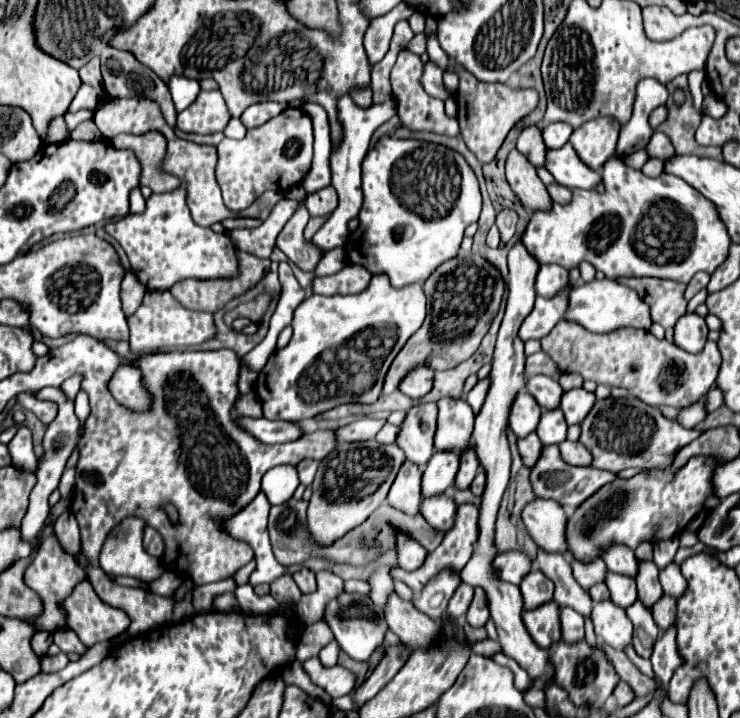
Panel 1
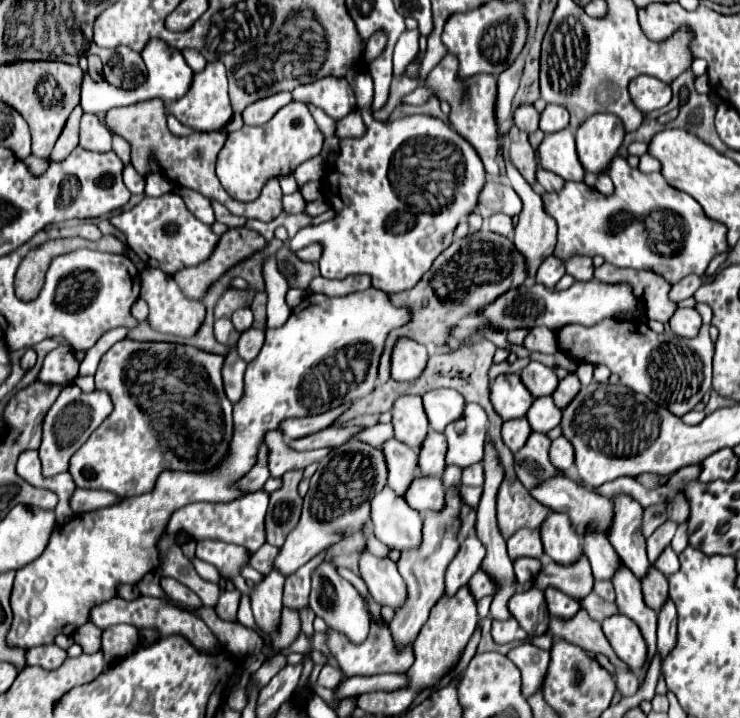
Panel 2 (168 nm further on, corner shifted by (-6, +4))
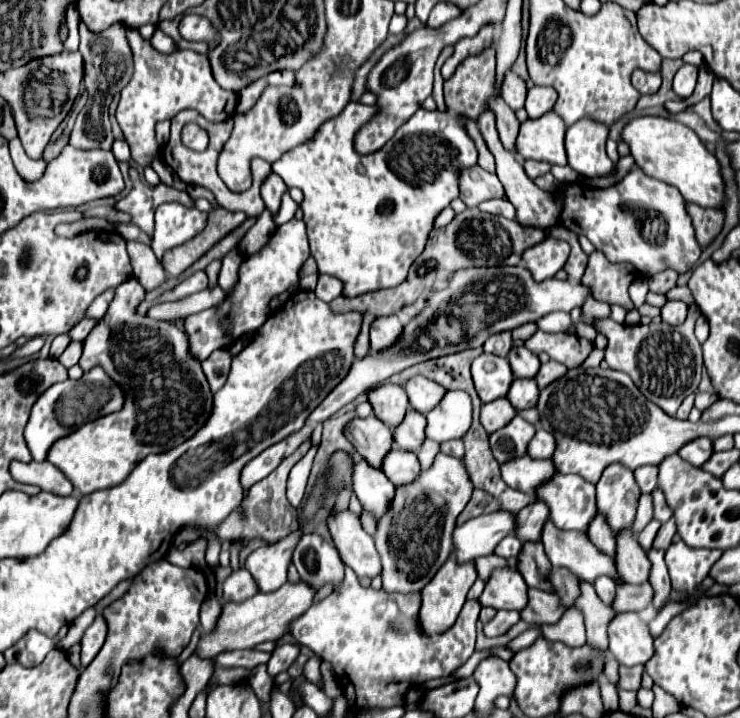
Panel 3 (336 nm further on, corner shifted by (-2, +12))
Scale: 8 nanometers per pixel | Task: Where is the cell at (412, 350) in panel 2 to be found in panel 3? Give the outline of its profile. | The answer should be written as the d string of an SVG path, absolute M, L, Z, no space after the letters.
M382 316L376 318L376 322L370 328L370 348L372 352L382 352L384 348L392 348L396 340L400 340L400 332L404 326L396 316Z

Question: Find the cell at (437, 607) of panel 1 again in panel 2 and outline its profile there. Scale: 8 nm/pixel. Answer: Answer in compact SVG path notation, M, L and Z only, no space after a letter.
M468 536L460 544L460 550L454 556L454 560L450 562L448 572L446 572L446 594L448 596L456 594L458 588L468 584L468 580L480 568L484 556L486 556L486 548L476 536Z

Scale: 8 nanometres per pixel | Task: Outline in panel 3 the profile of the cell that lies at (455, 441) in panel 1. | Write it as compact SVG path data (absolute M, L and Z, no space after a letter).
M424 376L410 378L404 388L406 388L412 410L420 414L426 414L428 410L436 408L436 404L440 404L440 398L444 398L444 392L446 392L446 388L440 388L440 384Z

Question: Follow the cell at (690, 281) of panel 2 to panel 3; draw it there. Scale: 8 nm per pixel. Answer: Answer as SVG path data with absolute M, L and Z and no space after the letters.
M664 270L664 272L658 272L652 278L648 278L650 290L658 292L658 294L666 294L670 288L676 286L676 282L678 282L678 272L672 272L672 270Z

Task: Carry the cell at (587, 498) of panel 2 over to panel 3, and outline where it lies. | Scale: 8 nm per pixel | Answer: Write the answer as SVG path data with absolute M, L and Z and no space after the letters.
M530 456L510 460L502 464L502 478L510 488L516 488L520 492L532 492L536 496L536 490L540 484L546 484L556 474L556 466L552 460L534 460Z

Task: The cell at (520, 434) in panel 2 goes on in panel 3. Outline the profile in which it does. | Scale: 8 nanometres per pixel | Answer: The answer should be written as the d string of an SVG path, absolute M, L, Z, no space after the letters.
M498 398L494 400L492 404L484 404L482 406L482 414L480 414L480 420L482 420L482 426L486 428L488 434L504 428L506 424L510 424L510 420L516 416L516 408L512 408L508 404L506 398Z

